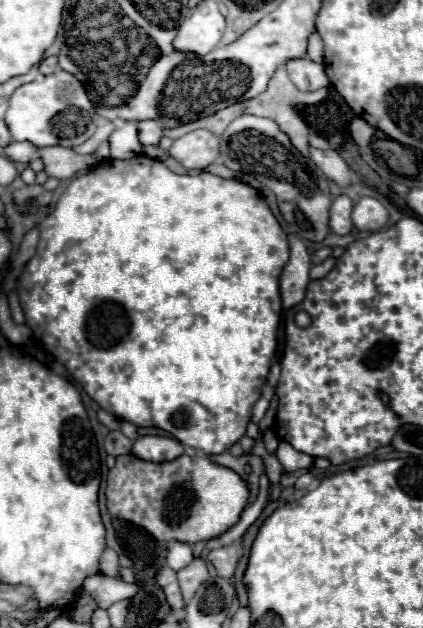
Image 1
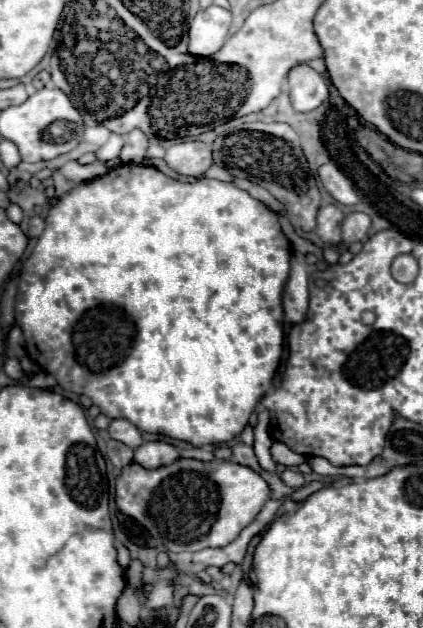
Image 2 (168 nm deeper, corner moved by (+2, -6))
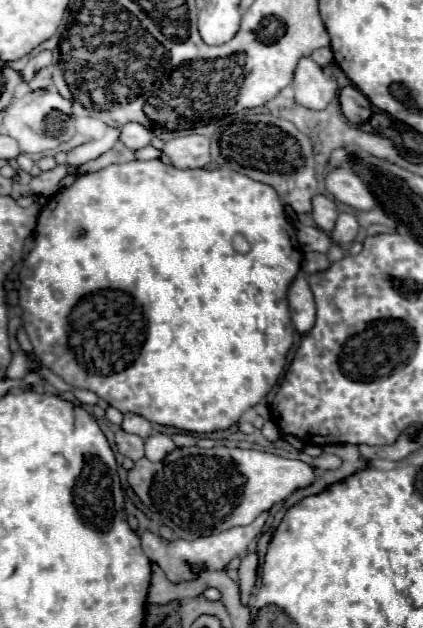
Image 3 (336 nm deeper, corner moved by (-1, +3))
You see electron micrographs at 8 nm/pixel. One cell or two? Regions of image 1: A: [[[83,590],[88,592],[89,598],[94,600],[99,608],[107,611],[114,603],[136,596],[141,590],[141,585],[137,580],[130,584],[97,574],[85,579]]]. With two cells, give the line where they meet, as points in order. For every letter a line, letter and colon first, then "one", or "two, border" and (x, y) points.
A: one

